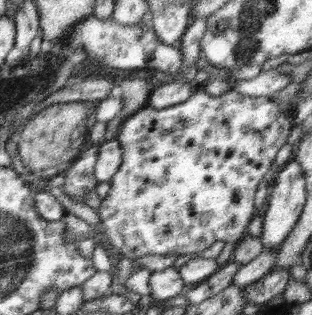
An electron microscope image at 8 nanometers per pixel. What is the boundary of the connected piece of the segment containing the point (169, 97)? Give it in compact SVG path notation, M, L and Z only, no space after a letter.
M185 79L165 82L149 92L146 105L157 110L177 106L178 103L187 101L196 89L195 83L187 82Z

